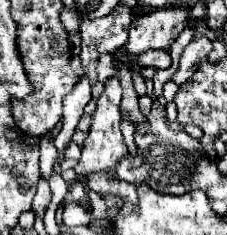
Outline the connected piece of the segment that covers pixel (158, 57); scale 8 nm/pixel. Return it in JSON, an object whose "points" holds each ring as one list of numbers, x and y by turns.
{"points":[[158,50,158,52,144,52,142,56,138,56,138,64,140,66,154,66,154,68,170,68,172,58,166,50]]}

